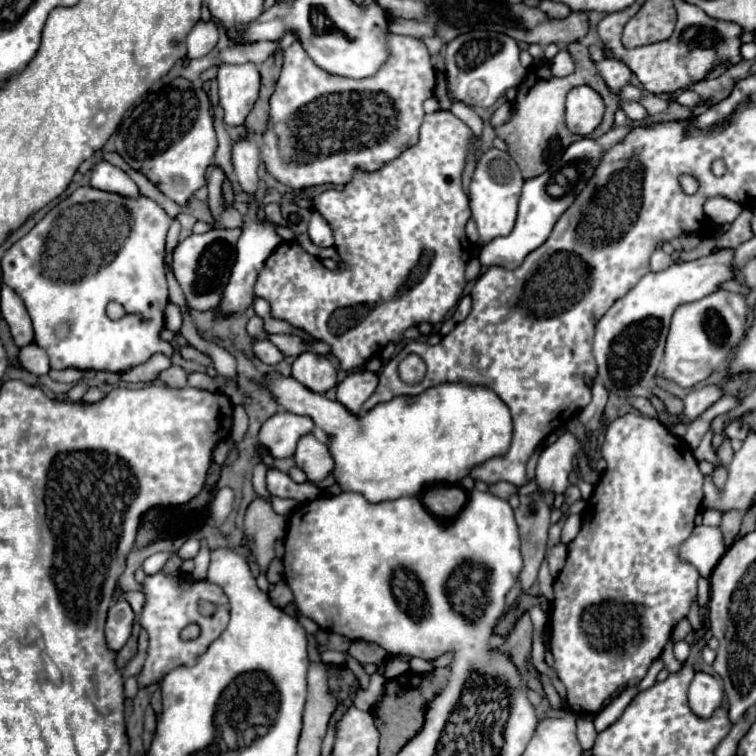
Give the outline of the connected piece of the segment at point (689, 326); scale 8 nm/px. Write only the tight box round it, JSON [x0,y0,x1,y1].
[661,289,745,387]

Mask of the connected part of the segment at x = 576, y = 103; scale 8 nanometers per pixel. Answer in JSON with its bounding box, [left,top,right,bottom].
[567,87,603,137]

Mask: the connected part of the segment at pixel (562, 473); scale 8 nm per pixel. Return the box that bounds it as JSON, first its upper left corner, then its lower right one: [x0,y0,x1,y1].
[535,431,579,493]

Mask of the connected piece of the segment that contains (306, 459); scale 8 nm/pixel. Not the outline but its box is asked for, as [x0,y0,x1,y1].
[295,433,333,483]

